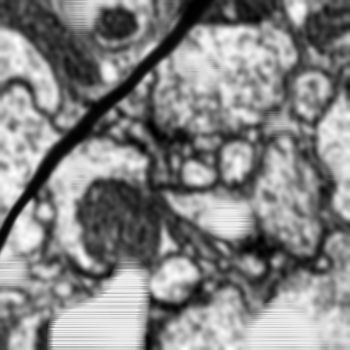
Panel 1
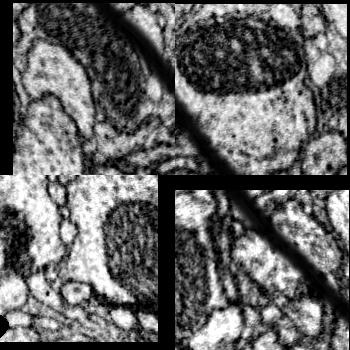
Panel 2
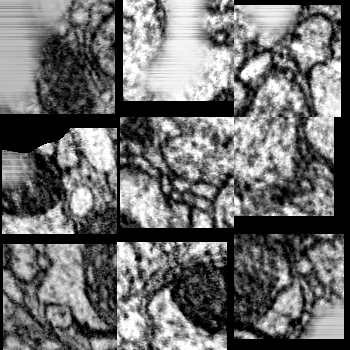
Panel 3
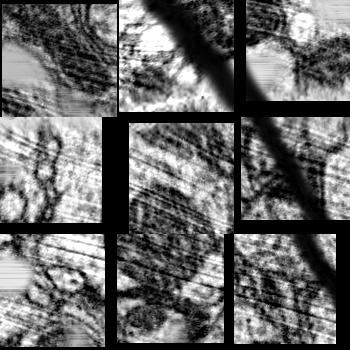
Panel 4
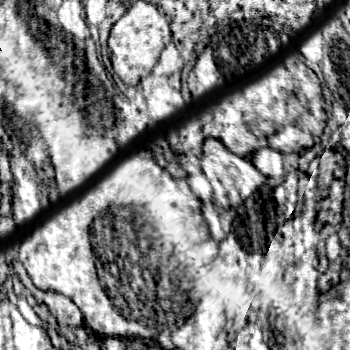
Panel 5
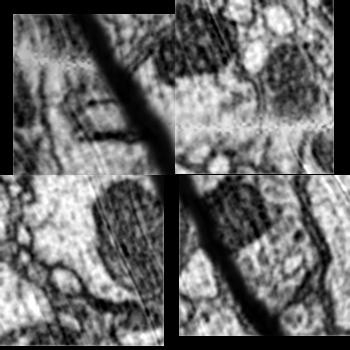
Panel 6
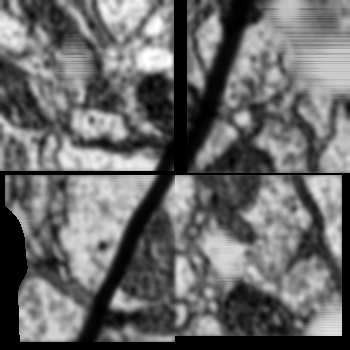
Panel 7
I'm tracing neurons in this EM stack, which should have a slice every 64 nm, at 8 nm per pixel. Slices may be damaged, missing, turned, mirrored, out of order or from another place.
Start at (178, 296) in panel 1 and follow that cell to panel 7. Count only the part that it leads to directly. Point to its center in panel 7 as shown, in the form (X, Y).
(182, 283)

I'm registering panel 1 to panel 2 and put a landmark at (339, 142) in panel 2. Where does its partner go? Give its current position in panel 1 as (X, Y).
(325, 79)

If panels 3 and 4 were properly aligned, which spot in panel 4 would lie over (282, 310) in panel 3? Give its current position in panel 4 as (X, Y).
(205, 278)

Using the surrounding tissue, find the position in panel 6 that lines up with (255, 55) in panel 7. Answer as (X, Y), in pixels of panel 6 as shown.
(215, 103)

